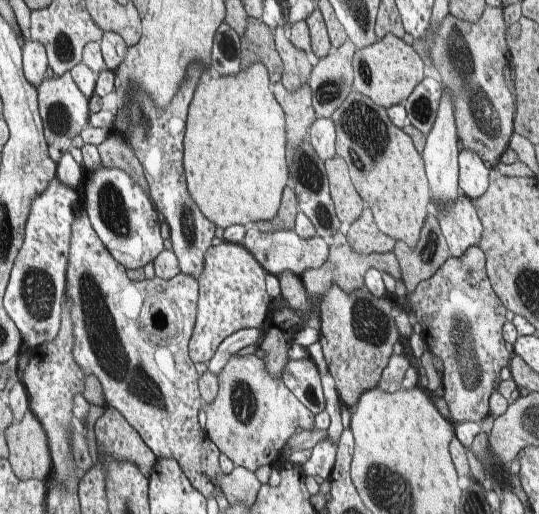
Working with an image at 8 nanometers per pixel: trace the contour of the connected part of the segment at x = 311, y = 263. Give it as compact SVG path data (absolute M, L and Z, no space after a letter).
M250 226L246 232L242 245L249 250L256 260L266 269L268 274L276 277L293 275L298 278L307 269L316 269L327 262L329 243L317 235L310 239L298 236L294 230L281 229L275 232L264 233Z

